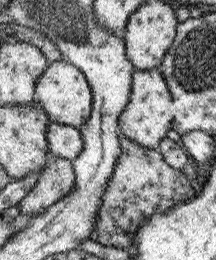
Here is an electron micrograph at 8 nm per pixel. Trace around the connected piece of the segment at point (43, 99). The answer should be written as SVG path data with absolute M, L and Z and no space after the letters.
M65 59L50 65L48 71L44 72L37 81L36 103L46 110L50 121L56 123L82 129L82 125L86 124L92 113L92 96L82 70Z

